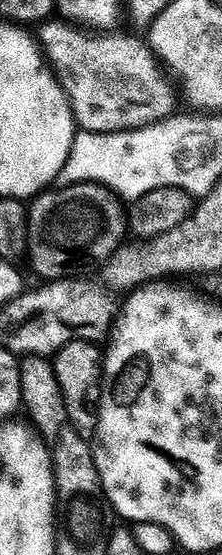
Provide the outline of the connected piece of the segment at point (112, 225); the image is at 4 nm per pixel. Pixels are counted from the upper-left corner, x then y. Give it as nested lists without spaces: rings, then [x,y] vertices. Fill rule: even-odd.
[[[78,183],[64,190],[49,190],[35,196],[27,208],[27,246],[30,255],[32,251],[32,267],[44,281],[64,279],[64,267],[107,263],[129,231],[125,200],[101,183]]]

